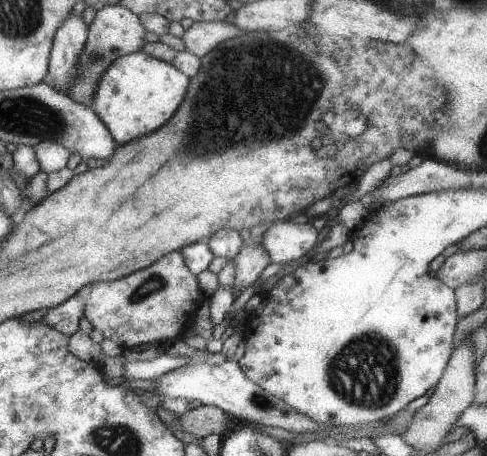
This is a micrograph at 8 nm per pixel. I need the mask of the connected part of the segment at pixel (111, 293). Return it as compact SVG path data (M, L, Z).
M175 250L149 267L107 283L92 284L92 291L84 307L84 315L97 331L101 331L104 339L111 339L124 349L147 343L166 345L184 336L195 320L201 301L207 298L207 295L199 289L197 276L185 265L183 254L180 250Z

